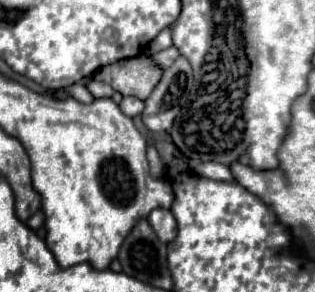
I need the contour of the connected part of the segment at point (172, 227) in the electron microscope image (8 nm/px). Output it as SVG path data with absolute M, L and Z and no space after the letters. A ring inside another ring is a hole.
M164 208L152 210L150 216L148 216L148 222L154 228L156 236L164 244L168 244L168 242L172 242L176 238L176 218L174 218L174 214L170 210L164 210Z

